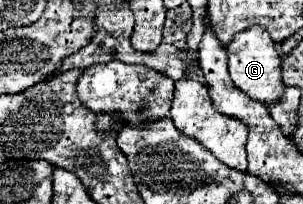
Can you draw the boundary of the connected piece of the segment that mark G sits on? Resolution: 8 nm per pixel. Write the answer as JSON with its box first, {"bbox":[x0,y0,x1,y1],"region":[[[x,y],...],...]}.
{"bbox":[226,27,284,107],"region":[[[250,27],[248,31],[242,31],[236,35],[236,39],[226,47],[228,51],[228,69],[234,85],[242,89],[252,99],[260,101],[262,105],[270,107],[272,103],[280,101],[284,95],[284,83],[282,83],[282,59],[276,51],[276,45],[272,43],[270,35],[260,27]]]}

